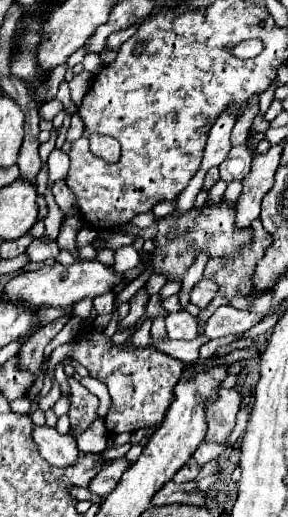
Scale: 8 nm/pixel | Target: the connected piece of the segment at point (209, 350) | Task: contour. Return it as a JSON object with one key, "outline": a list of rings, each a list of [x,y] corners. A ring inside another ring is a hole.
{"outline":[[[227,335],[225,337],[210,340],[200,348],[199,358],[202,361],[208,359],[215,354],[218,347],[232,343],[233,341],[237,340],[239,336],[240,335]]]}

